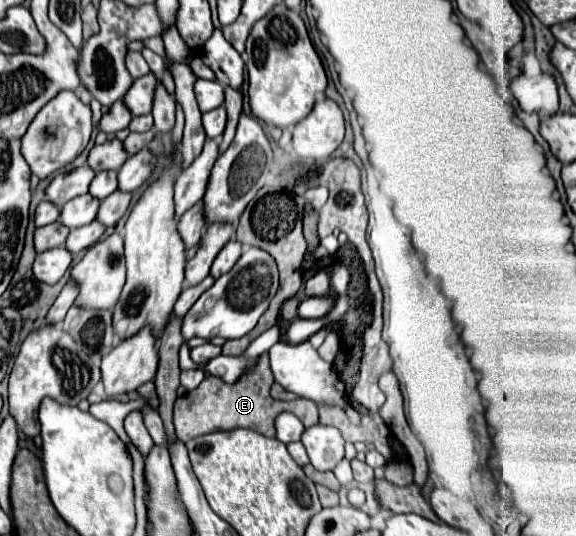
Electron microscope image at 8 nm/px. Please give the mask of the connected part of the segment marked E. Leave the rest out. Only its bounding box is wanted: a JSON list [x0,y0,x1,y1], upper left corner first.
[174,354,320,442]

